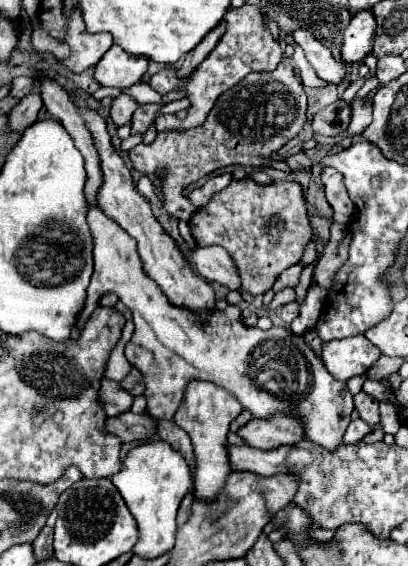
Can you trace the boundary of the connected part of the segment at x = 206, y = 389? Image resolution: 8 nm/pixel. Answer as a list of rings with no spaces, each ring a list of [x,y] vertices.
[[[193,380],[191,384],[187,384],[187,392],[185,398],[173,418],[173,422],[183,428],[193,444],[195,450],[195,462],[197,462],[197,478],[195,478],[195,494],[199,498],[215,498],[219,488],[225,486],[227,476],[231,474],[229,468],[229,458],[227,458],[227,450],[223,448],[227,442],[227,432],[229,432],[229,424],[231,420],[241,414],[243,406],[239,404],[237,398],[233,398],[229,392],[225,392],[223,388],[211,384],[211,382],[201,382],[201,380]]]

